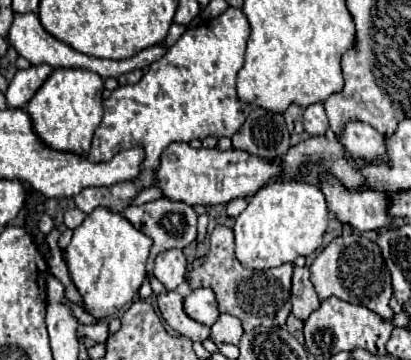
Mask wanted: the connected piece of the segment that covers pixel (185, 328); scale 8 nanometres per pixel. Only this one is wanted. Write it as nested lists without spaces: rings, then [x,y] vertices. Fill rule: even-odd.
[[[176,291],[160,293],[158,295],[158,309],[160,309],[164,321],[180,335],[190,337],[192,341],[204,341],[210,337],[210,327],[186,317],[186,313],[182,309],[182,295],[180,293],[176,293]]]

